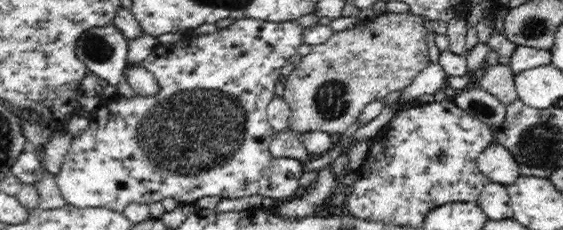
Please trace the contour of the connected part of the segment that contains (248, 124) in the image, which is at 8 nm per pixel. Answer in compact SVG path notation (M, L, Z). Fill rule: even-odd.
M233 19L233 23L228 27L217 28L211 34L197 34L193 38L183 38L175 44L158 43L155 45L151 54L143 60L142 65L155 76L159 83L159 92L157 94L141 95L134 93L133 96L114 95L113 97L101 98L97 107L86 114L88 126L81 134L74 136L59 172L54 175L59 192L68 203L79 208L107 207L119 213L122 213L127 205L133 203L148 206L152 202L162 202L165 198L173 198L179 205L195 204L205 196L232 199L259 195L282 201L293 198L297 188L299 188L299 180L303 175L303 165L295 157L275 158L271 154L269 147L275 136L268 121L267 107L273 97L276 97L275 86L280 80L282 68L292 56L298 54L298 48L305 43L303 40L304 28L297 21L274 23L257 19Z

